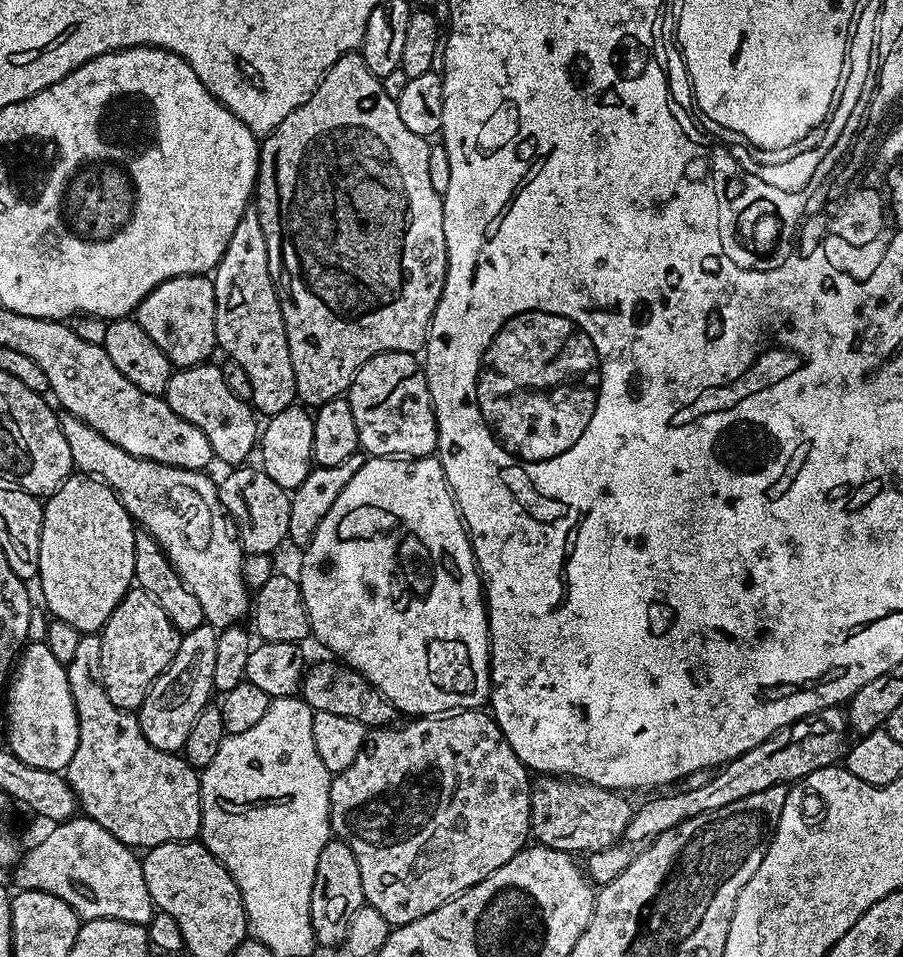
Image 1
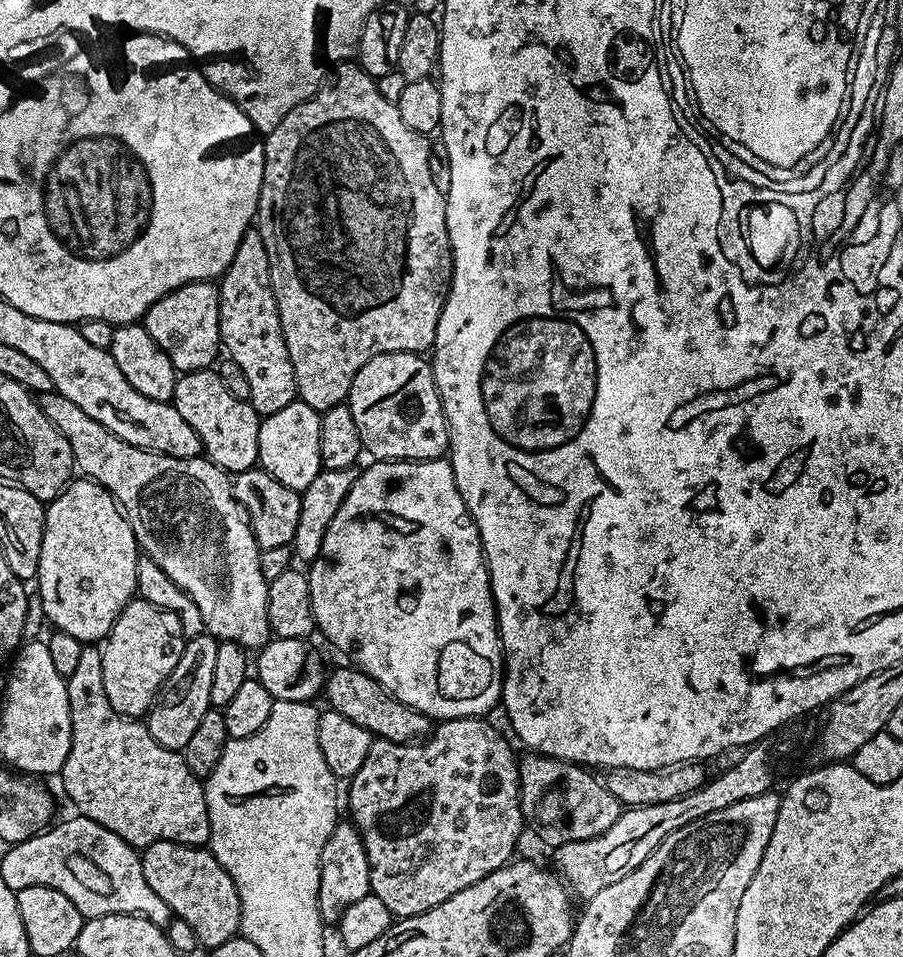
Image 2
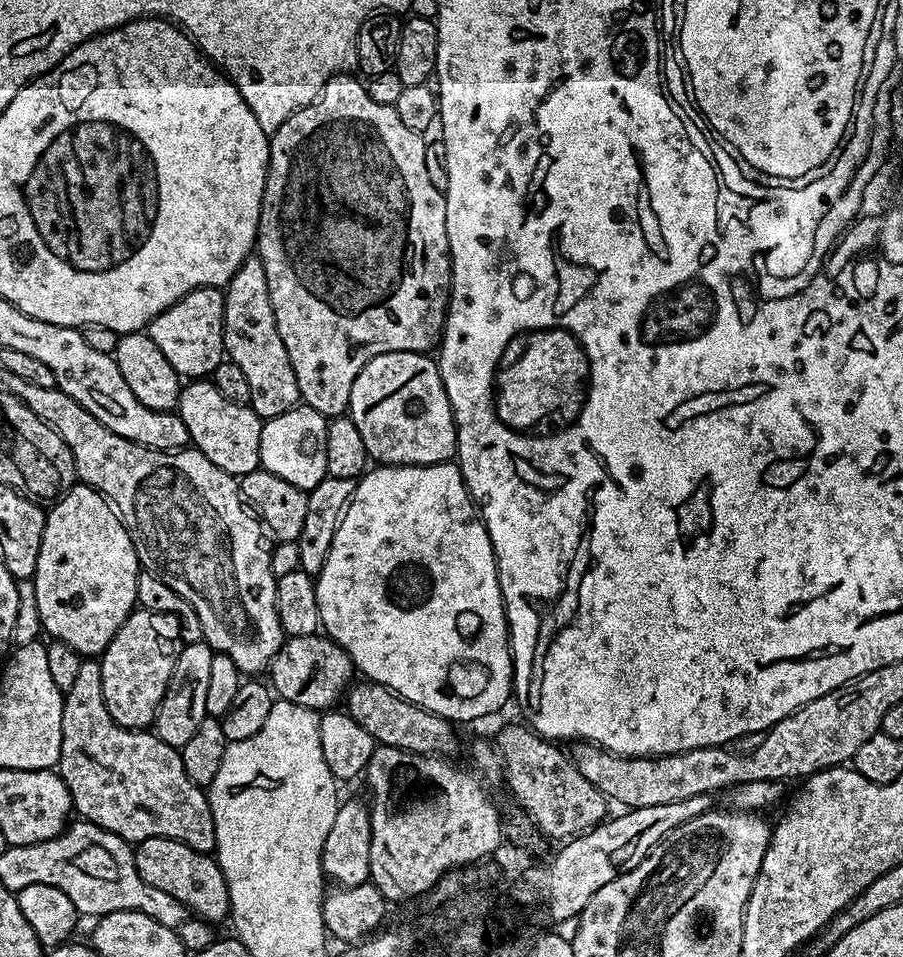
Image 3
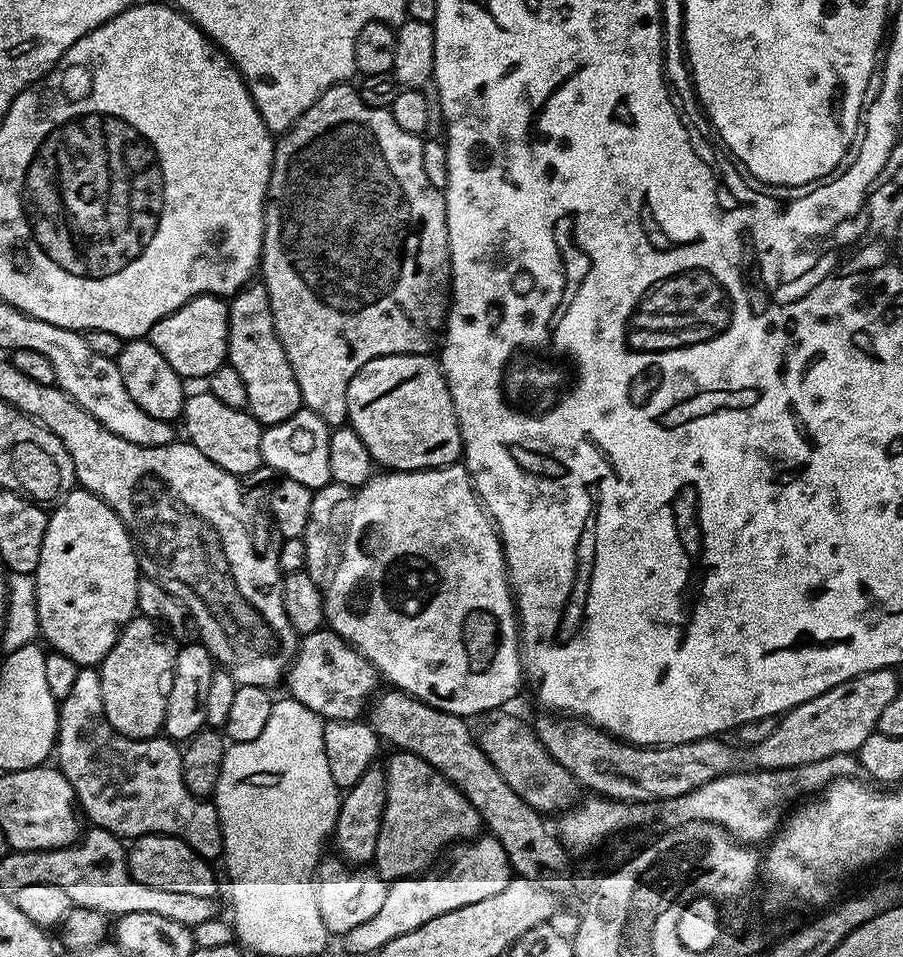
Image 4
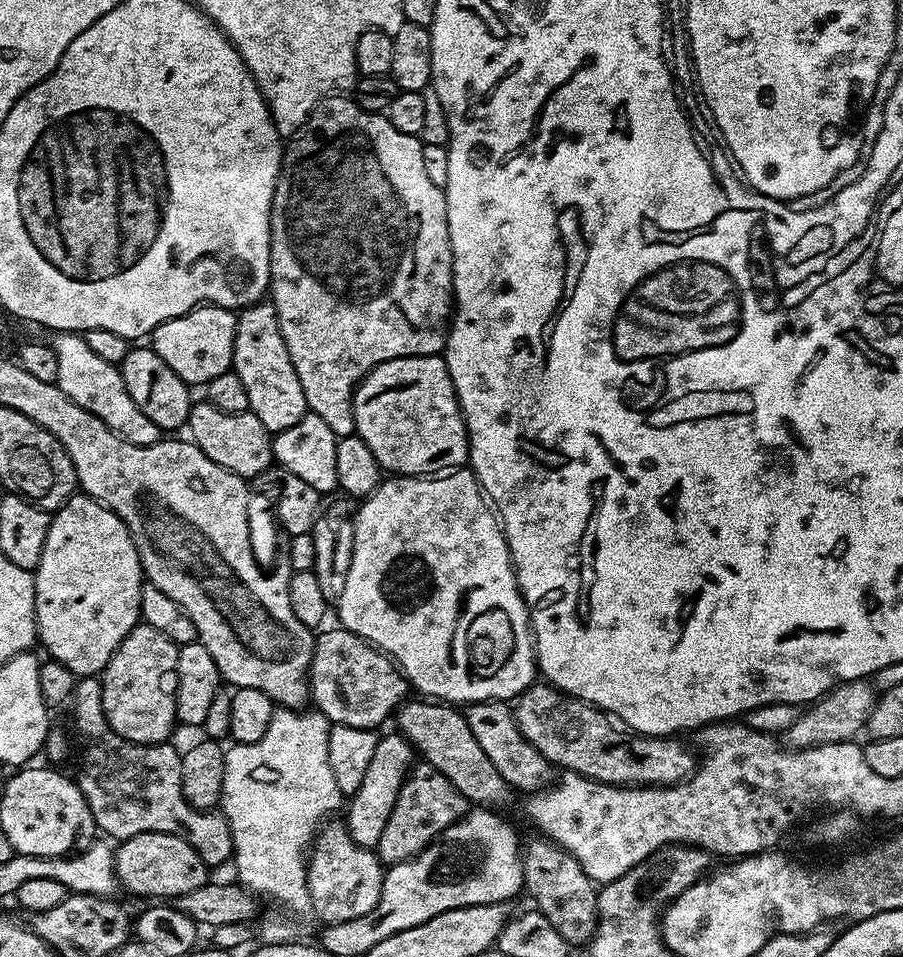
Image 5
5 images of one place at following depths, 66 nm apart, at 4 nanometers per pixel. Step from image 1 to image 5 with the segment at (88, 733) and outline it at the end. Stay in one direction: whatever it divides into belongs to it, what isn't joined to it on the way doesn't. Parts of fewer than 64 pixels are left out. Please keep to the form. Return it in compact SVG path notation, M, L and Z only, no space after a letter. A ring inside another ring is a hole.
M96 676L77 679L72 708L72 728L80 743L80 769L74 772L97 829L113 841L138 834L161 832L182 838L209 869L232 860L232 835L228 819L219 811L199 812L182 794L181 753L172 742L135 744L122 738L105 722L102 690Z

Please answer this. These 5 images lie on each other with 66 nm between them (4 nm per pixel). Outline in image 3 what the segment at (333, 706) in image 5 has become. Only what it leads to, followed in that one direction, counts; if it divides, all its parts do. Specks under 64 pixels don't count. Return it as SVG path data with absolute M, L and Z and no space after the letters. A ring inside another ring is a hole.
M327 635L293 636L285 639L280 653L270 662L270 687L279 699L298 706L328 710L341 703L346 689L353 683L352 659L344 648L339 648Z

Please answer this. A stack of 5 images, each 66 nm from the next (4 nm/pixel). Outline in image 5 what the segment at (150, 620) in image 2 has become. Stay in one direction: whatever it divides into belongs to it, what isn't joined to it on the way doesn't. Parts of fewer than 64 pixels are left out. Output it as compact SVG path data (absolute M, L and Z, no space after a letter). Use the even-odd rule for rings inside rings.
M146 623L134 625L130 634L122 638L118 650L110 658L99 677L102 690L102 710L104 720L122 738L135 744L163 744L169 739L172 727L177 727L176 719L176 687L178 686L178 654L181 645L175 644L162 630L154 630L154 626Z

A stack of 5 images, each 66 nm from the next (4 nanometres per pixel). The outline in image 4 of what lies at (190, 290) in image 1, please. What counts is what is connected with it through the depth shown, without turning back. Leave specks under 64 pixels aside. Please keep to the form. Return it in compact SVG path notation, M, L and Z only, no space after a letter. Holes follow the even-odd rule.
M196 296L160 319L146 339L182 378L207 378L228 359L228 304L219 296Z

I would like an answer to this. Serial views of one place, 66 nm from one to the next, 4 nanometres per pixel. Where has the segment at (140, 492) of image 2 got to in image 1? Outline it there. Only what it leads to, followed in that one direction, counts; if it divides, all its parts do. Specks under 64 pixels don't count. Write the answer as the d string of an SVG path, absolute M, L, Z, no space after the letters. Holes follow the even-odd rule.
M67 414L60 416L62 435L70 445L70 458L73 465L81 473L91 474L95 479L104 481L112 493L122 502L122 506L132 515L133 521L143 531L148 532L158 542L158 546L166 554L166 558L174 566L174 570L182 578L182 582L198 598L202 606L205 621L219 630L230 628L241 623L240 620L250 612L250 589L244 583L242 566L246 555L240 546L240 537L234 531L234 525L220 501L220 490L217 481L211 480L207 471L186 470L178 466L166 466L162 462L154 462L146 458L138 458L134 454L126 454L122 446L114 446L108 438L102 438L98 430L94 430L77 416Z

